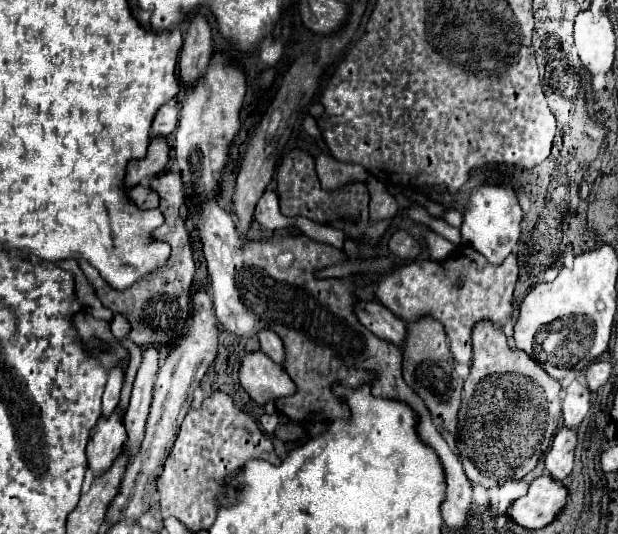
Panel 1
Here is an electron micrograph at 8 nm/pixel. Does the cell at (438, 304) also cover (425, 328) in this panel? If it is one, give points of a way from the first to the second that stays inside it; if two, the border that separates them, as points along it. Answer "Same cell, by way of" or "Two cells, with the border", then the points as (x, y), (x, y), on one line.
Two cells, with the border (407, 323), (417, 321), (419, 318), (424, 318), (428, 315), (437, 318), (444, 326), (455, 364)

